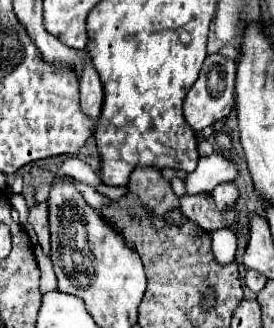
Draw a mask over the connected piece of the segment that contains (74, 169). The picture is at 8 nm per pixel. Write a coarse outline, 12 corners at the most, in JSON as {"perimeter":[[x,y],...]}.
{"perimeter":[[78,157],[60,165],[60,177],[72,175],[94,189],[100,185],[98,173]]}

